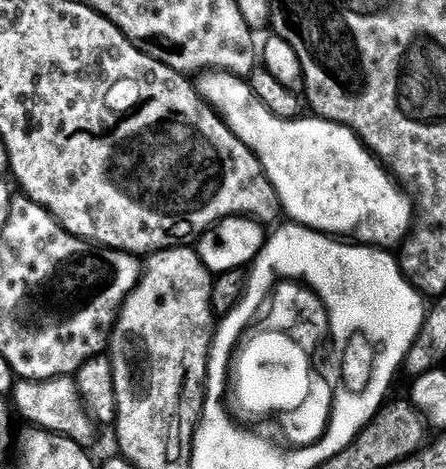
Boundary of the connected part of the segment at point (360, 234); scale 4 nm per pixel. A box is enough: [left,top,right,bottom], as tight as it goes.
[196,71,415,251]

